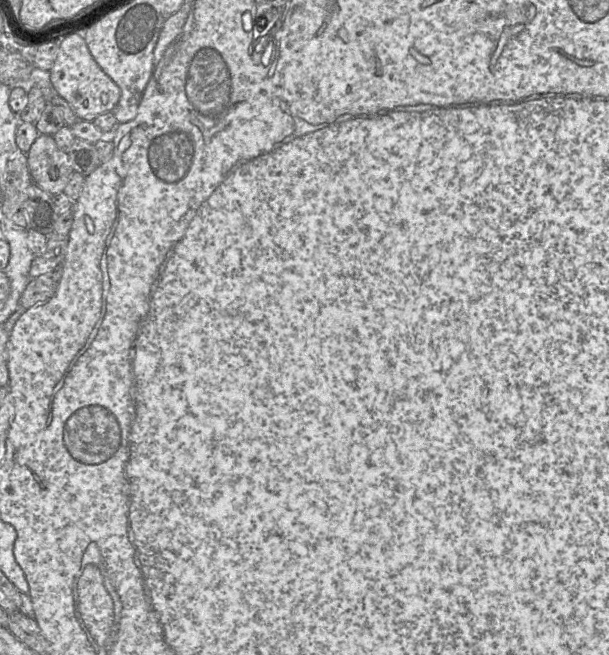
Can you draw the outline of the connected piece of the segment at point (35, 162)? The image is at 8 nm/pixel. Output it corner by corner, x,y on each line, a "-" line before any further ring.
39,134
26,155
31,177
40,188
51,195
64,191
74,170
53,136

